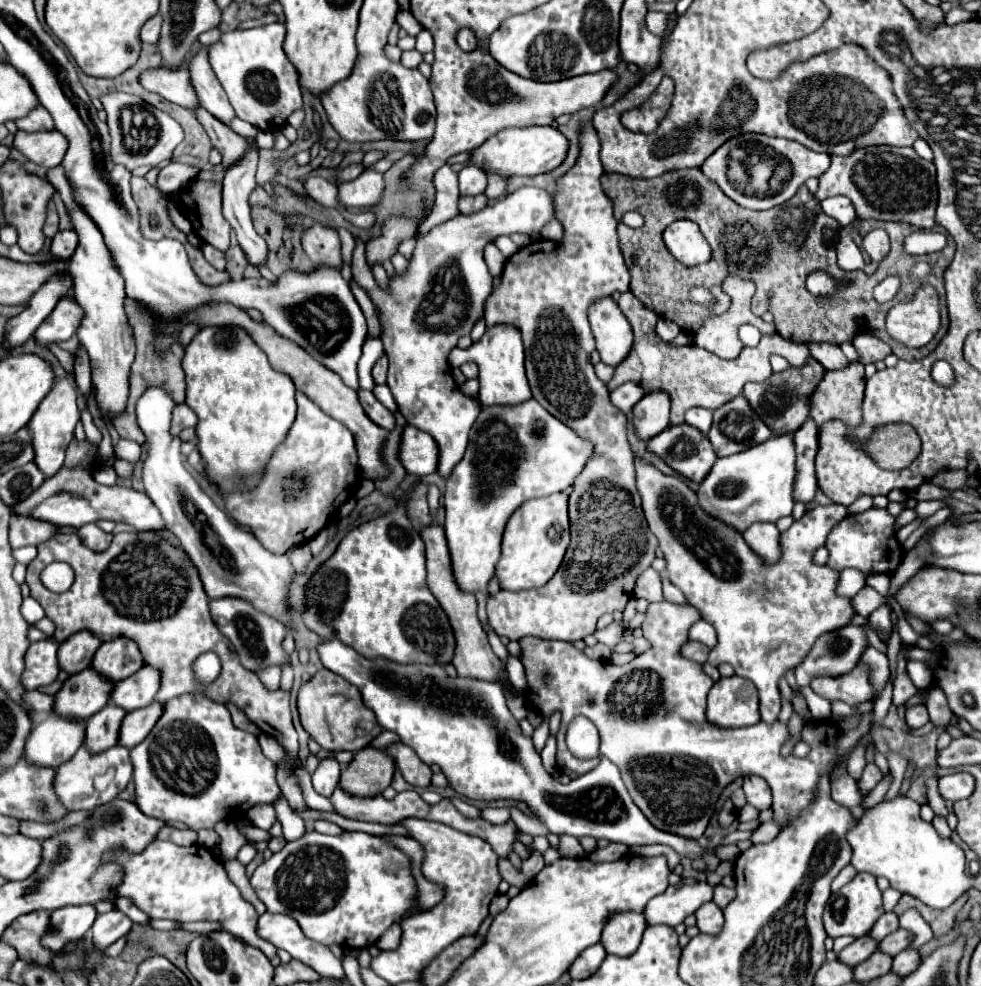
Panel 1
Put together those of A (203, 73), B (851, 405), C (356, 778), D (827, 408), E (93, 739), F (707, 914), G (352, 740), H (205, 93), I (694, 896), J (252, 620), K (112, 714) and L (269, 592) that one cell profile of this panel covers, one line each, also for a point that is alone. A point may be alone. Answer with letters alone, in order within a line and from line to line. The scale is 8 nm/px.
A H
B D
C
E K
F
G
I
J
L

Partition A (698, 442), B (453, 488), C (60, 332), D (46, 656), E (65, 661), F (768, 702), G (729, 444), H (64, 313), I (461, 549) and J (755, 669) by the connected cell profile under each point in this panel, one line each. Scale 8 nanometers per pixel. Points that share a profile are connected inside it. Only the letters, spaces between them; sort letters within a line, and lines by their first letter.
A
B I
C H
D
E
F J
G

